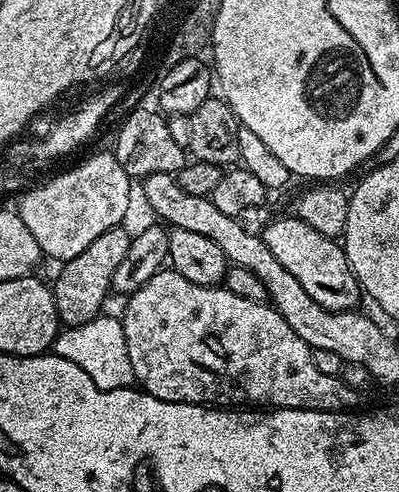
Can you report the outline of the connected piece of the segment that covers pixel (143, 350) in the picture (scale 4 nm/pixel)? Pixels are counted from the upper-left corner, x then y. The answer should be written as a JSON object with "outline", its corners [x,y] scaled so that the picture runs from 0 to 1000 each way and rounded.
{"outline":[[[411,545],[396,549],[353,585],[343,585],[316,608],[318,624],[303,636],[303,652],[313,667],[313,701],[323,707],[323,732],[333,738],[333,756],[338,758],[341,778],[368,799],[393,805],[393,813],[424,813],[426,817],[486,817],[491,821],[536,821],[549,829],[589,827],[609,829],[622,821],[667,821],[679,829],[707,829],[714,833],[847,833],[852,837],[880,837],[892,831],[890,825],[905,809],[902,795],[875,789],[860,778],[857,766],[815,762],[784,740],[779,705],[714,659],[714,650],[694,636],[687,622],[669,614],[637,614],[614,610],[614,602],[584,602],[556,579],[506,581],[484,577],[484,569],[464,569],[434,545]]]}

